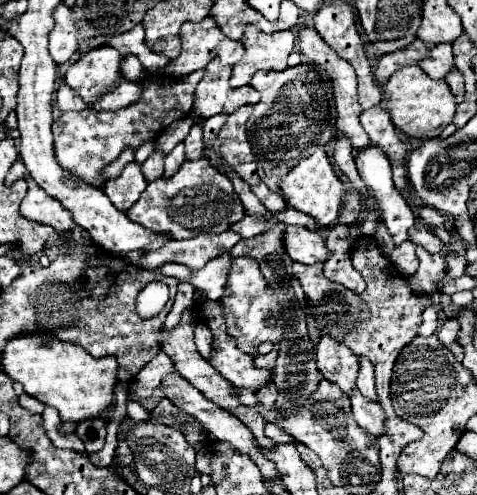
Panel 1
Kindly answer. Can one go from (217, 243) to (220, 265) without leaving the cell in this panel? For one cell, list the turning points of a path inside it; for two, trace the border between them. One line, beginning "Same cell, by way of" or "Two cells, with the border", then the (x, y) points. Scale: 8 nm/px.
Two cells, with the border (158, 270), (167, 262), (187, 265), (190, 270), (200, 270), (211, 258), (223, 255), (229, 251)

